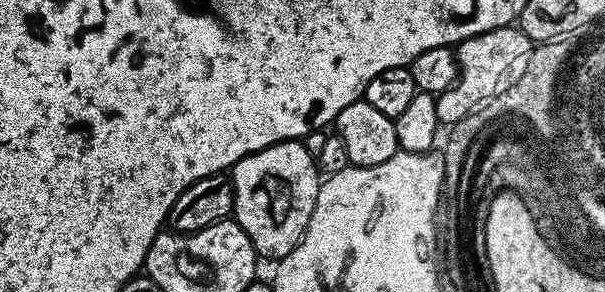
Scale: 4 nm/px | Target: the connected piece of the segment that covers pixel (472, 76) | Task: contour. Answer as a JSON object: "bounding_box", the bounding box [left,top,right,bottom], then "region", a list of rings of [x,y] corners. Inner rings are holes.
{"bounding_box":[434,27,536,127],"region":[[[517,27],[484,31],[480,35],[458,42],[456,46],[458,59],[456,83],[448,87],[448,91],[439,93],[434,98],[439,126],[449,127],[459,122],[478,106],[508,91],[527,70],[535,50],[536,43],[528,39],[528,35],[524,35],[524,31]]]}

